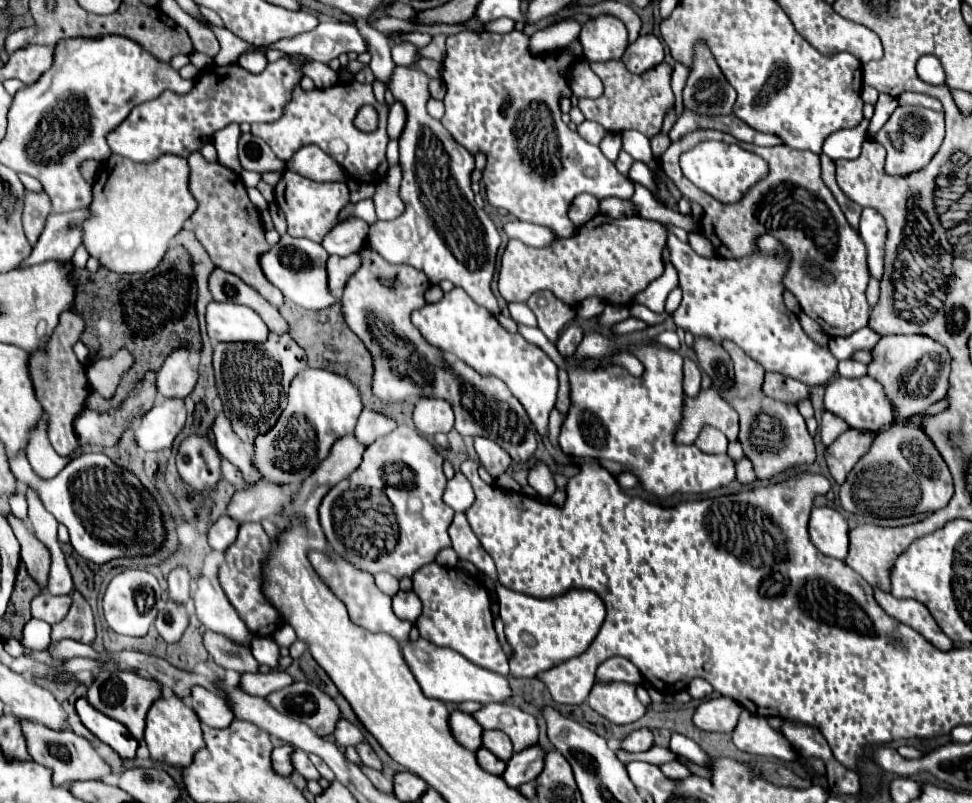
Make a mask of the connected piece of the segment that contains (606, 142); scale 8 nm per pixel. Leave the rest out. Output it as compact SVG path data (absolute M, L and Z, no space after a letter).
M607 132L607 136L601 140L599 148L605 156L617 156L621 152L621 136L615 132Z

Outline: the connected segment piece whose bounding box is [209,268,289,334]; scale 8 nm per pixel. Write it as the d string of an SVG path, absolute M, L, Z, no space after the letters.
M215 268L209 276L209 290L213 294L213 300L217 300L217 302L233 302L233 304L249 306L263 318L263 322L269 326L269 330L273 330L277 334L289 332L287 322L281 318L279 310L275 306L271 306L257 290L247 286L235 274Z

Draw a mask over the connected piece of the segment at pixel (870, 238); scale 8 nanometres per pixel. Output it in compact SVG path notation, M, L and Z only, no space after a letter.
M863 208L860 222L859 234L867 246L867 264L869 272L881 280L883 274L883 252L885 252L885 220L883 216L873 208Z

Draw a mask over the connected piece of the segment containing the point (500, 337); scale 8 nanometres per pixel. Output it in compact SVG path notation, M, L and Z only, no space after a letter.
M453 288L439 302L415 310L411 320L431 346L455 354L479 374L501 378L513 396L519 398L537 432L541 436L547 434L547 418L557 394L557 370L553 368L553 360L541 348L527 342L519 332L509 334L489 310L477 306L461 288Z

